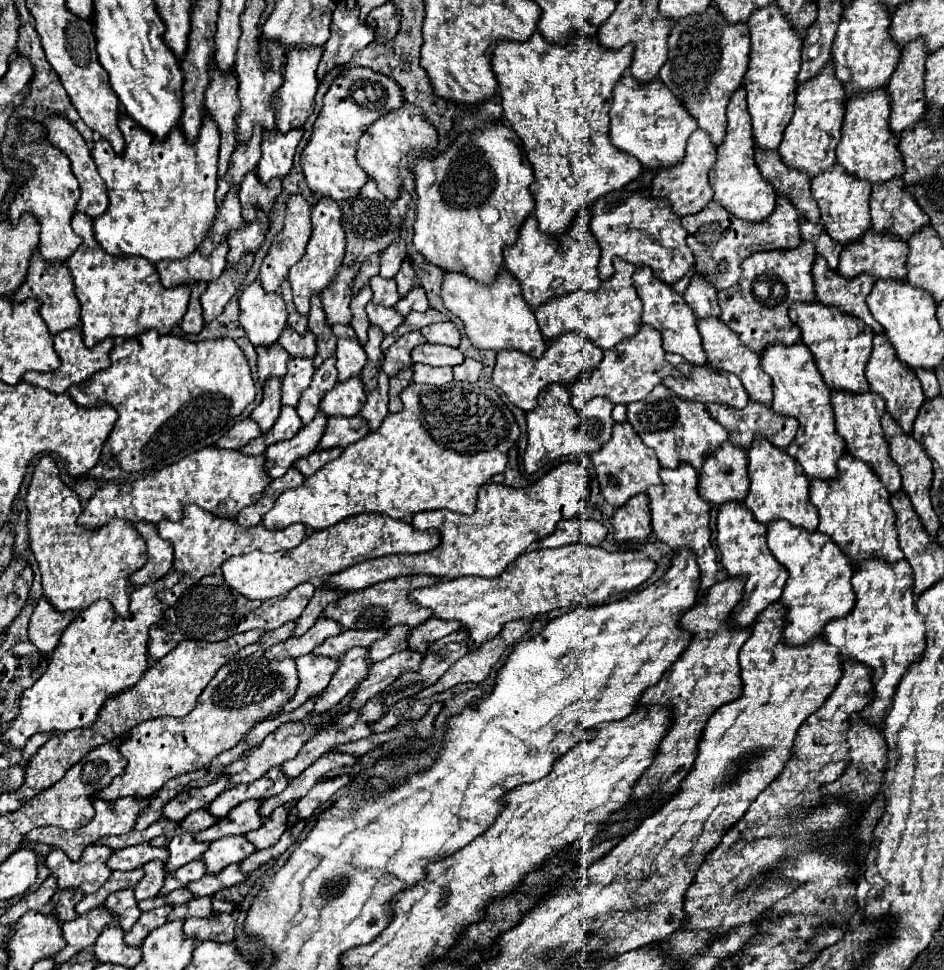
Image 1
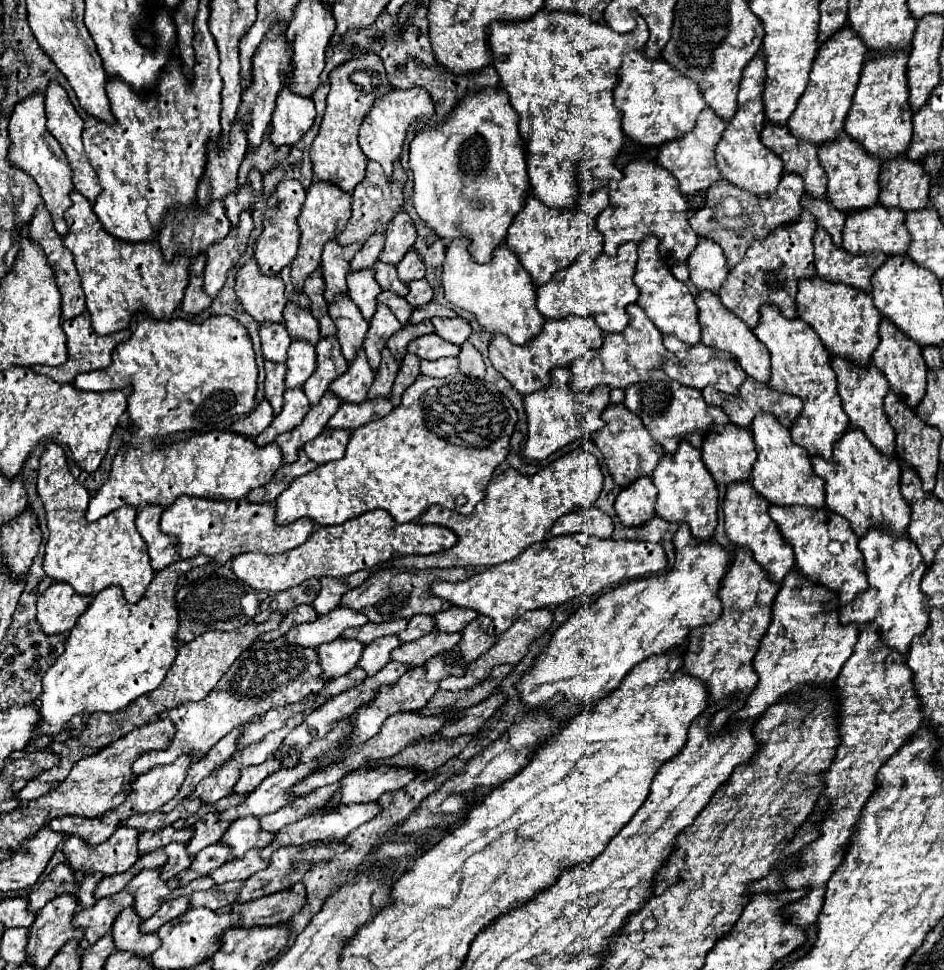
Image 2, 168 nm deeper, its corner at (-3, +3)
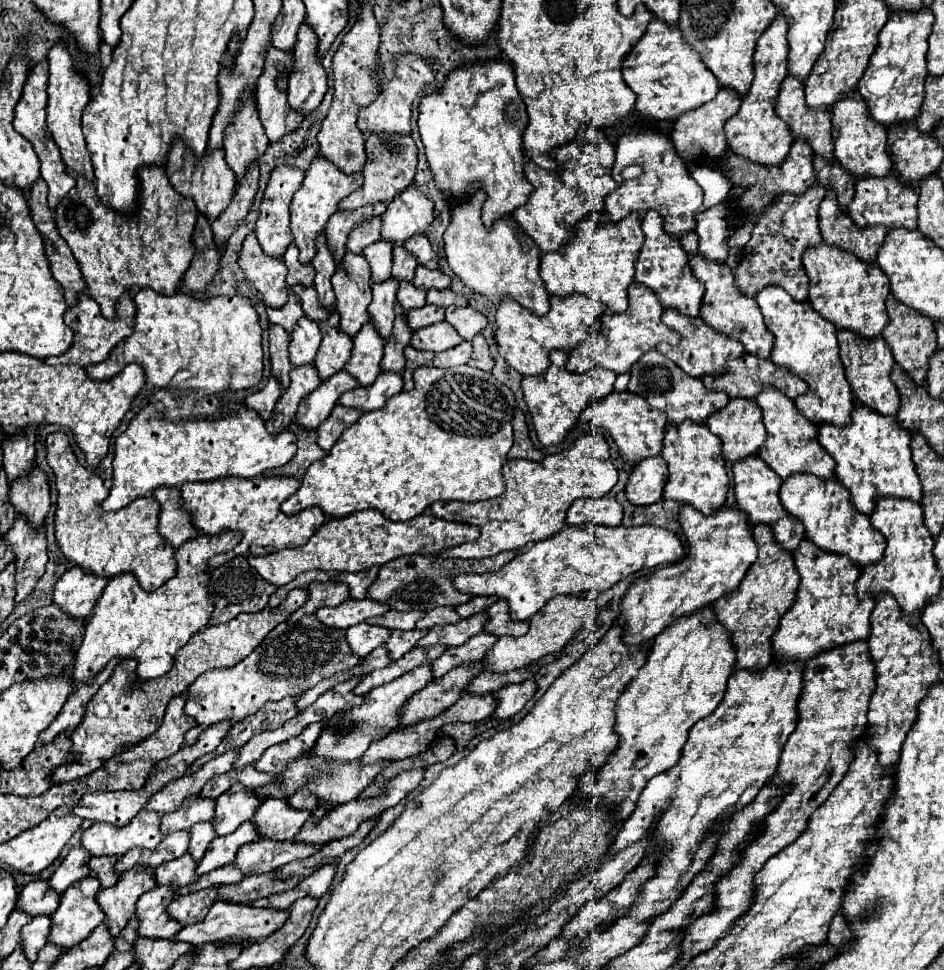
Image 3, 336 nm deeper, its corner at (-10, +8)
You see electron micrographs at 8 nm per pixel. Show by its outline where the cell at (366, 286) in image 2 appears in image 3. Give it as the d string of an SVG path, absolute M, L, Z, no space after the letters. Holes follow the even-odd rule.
M374 242L374 246L366 246L362 252L370 264L372 270L372 282L380 284L390 278L390 268L392 268L392 246L390 242Z

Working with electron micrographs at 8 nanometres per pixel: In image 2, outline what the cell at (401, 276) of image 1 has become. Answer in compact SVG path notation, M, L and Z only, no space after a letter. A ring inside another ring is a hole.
M411 249L397 265L397 271L399 271L399 279L407 285L415 279L423 279L425 277L425 265L419 257L419 253L415 249Z

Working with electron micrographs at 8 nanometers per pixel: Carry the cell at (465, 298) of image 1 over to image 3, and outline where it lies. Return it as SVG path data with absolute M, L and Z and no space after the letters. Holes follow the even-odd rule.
M476 192L454 206L452 222L444 234L448 266L472 292L486 296L494 306L500 306L504 298L512 298L532 314L544 316L546 310L550 310L550 296L540 278L540 248L518 224L512 222L512 216L500 218L486 230L480 220L484 200L486 194Z

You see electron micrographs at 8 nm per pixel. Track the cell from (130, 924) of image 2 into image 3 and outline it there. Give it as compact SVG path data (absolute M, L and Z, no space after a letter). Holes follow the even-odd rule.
M156 886L154 890L140 896L136 902L136 918L140 922L138 936L144 938L174 938L182 928L180 922L172 922L166 914L166 906L174 900L176 892L170 892L166 886Z

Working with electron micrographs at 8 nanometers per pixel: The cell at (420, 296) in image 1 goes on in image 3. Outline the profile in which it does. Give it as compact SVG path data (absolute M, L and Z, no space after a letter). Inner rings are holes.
M424 266L416 268L416 278L414 278L414 286L416 288L420 288L420 290L430 290L430 288L446 290L448 284L450 284L450 278L444 272L428 270Z

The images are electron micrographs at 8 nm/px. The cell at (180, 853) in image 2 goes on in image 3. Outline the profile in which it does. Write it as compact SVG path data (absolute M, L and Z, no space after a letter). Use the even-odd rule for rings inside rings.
M202 822L198 826L192 826L190 828L190 844L188 844L188 854L200 862L202 856L204 856L204 850L206 846L216 838L214 834L214 828L210 826L210 822Z

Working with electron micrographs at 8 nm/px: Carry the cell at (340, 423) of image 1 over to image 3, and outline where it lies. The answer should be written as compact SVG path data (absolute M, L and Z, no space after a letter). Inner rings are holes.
M380 374L376 378L376 382L368 388L354 388L348 390L346 394L340 396L340 404L344 408L356 408L362 412L370 412L370 410L380 410L388 398L396 396L398 392L402 392L402 376L400 374Z

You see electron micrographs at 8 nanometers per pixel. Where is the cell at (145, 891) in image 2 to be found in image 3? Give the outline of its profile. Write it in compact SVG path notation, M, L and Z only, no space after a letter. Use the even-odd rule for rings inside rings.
M184 854L182 858L158 866L158 870L154 870L154 880L158 886L170 886L172 890L178 892L182 886L188 886L198 878L194 870L196 870L196 862L190 858L190 854Z

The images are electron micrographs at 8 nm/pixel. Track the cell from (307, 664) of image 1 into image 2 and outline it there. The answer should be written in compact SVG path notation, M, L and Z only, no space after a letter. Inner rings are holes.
M339 637L327 645L321 645L317 649L319 651L319 665L323 669L321 677L325 681L329 681L329 679L347 675L361 659L363 649L365 649L365 645L361 641L345 639L345 637Z

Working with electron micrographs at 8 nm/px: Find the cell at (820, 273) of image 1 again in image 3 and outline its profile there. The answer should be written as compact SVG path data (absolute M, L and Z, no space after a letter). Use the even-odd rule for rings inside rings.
M828 192L828 196L820 204L820 230L822 238L828 246L836 246L854 254L858 260L874 264L876 254L886 238L888 230L858 230L850 218L840 212L836 194Z

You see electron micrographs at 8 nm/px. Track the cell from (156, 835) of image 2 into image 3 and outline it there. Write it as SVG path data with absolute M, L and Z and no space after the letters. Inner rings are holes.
M190 796L180 810L164 814L160 830L162 834L172 834L178 830L190 830L198 822L210 822L214 816L214 800L204 800L200 796Z

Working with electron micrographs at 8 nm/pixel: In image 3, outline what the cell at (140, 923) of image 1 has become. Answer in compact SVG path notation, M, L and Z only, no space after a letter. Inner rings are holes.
M210 886L200 892L192 892L186 896L176 896L168 906L168 916L180 922L182 926L200 922L206 916L206 910L214 904L218 894L216 886Z

